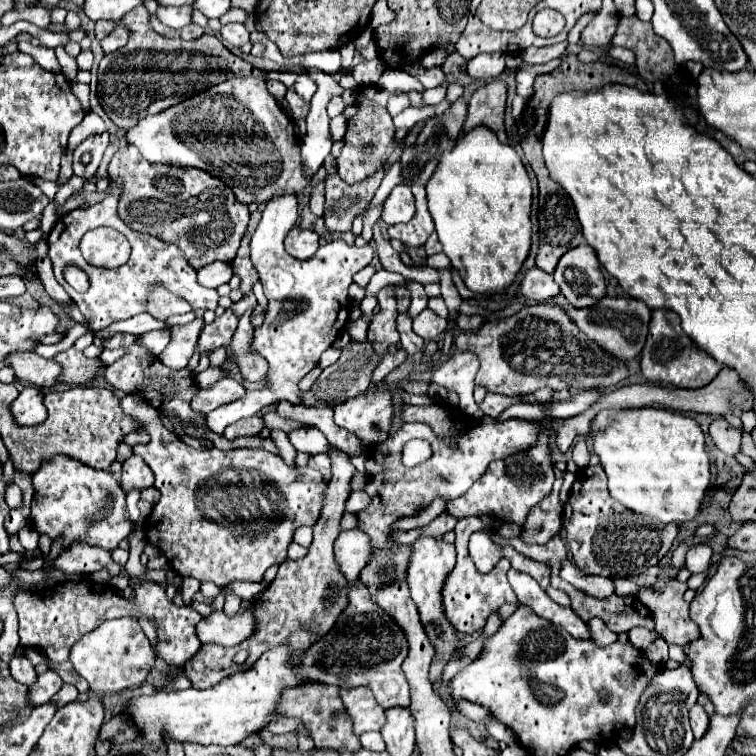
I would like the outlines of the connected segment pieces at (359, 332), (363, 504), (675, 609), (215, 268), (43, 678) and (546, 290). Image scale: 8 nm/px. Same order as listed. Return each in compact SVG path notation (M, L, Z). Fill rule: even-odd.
M361 316L361 318L357 318L351 326L349 326L349 336L355 340L365 340L367 338L367 328L369 328L369 322L371 322L371 318L373 316Z
M363 490L353 492L353 494L349 496L349 500L347 500L347 512L357 514L357 512L365 510L369 504L371 504L371 496L369 496L367 492L363 492Z
M669 578L659 586L639 586L639 600L651 610L655 630L667 644L687 646L699 638L699 628L689 618L689 604L683 600L687 582Z
M213 262L197 270L197 282L207 288L219 288L221 284L227 284L231 276L233 276L233 270L227 262Z
M49 670L49 672L43 672L37 676L35 680L35 686L29 688L29 696L27 696L27 702L31 706L39 706L43 702L49 702L57 692L59 688L63 686L63 680L59 678L57 672Z
M539 268L527 270L523 282L521 282L521 294L529 300L541 302L547 298L557 298L561 294L559 286L553 280L553 274L547 274Z

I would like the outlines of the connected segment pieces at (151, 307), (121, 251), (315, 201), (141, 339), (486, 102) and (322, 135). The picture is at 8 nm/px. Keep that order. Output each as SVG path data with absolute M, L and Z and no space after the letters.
M155 284L155 288L147 294L147 314L157 320L165 320L171 314L185 314L192 311L190 304L180 297L167 292L163 286Z
M95 228L83 236L81 252L89 264L107 268L107 264L125 264L131 248L121 232L113 228Z
M319 182L317 186L313 186L313 192L311 192L311 212L317 214L317 216L323 216L325 205L325 185L324 182Z
M159 328L159 330L145 332L145 334L137 336L137 342L141 346L145 346L151 354L159 356L163 352L163 348L169 344L169 330L167 328Z
M499 78L477 88L469 100L469 114L463 124L463 132L469 132L477 126L485 126L493 130L503 144L507 144L509 140L503 126L505 98L507 98L507 86Z
M309 70L309 76L317 82L319 88L311 100L311 110L307 116L307 134L301 138L301 154L303 170L307 170L307 176L315 176L333 146L327 102L331 100L331 96L343 94L343 88L333 80L333 76L323 74L319 70Z

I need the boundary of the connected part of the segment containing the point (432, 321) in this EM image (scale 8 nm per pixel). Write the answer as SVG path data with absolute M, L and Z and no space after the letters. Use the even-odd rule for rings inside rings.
M425 308L423 312L413 319L412 327L413 331L423 340L433 340L433 338L437 338L439 334L445 332L447 320L439 318L433 310Z

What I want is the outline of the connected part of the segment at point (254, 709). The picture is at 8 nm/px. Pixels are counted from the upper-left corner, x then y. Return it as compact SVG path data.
M355 582L353 586L349 586L349 604L347 608L339 614L335 626L321 636L315 644L311 644L305 650L293 650L291 646L283 644L283 646L275 646L271 650L267 650L257 662L255 666L251 666L249 670L237 672L227 676L225 680L221 680L217 686L207 688L207 690L179 690L179 692L155 692L151 696L141 696L141 698L133 698L123 710L129 712L135 720L135 724L141 728L143 740L147 744L151 744L153 748L161 748L165 746L165 738L163 732L169 732L169 736L175 742L195 742L195 744L217 744L217 746L235 746L239 742L243 742L247 736L251 736L253 732L263 730L271 718L277 712L277 706L283 698L283 690L285 688L297 688L301 684L307 682L321 682L321 684L337 684L341 688L357 688L357 686L367 686L371 688L377 704L387 710L387 708L409 708L411 698L409 698L409 684L405 680L405 674L401 670L403 660L407 658L407 638L403 634L403 630L399 630L399 624L373 600L371 592L367 590L367 586L363 586L363 582Z

